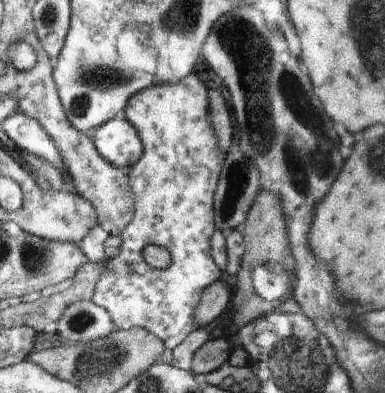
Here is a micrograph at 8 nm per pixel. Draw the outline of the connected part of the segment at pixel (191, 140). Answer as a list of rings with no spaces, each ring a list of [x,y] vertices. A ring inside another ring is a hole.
[[[195,72],[184,77],[179,83],[157,84],[155,86],[151,86],[149,89],[136,93],[131,97],[131,99],[129,99],[124,115],[126,120],[129,121],[129,123],[131,123],[131,125],[133,125],[137,130],[143,146],[143,151],[139,161],[126,170],[128,184],[134,195],[134,216],[129,222],[129,225],[125,227],[123,233],[120,235],[122,239],[120,255],[117,255],[117,257],[113,259],[106,259],[103,272],[101,272],[101,275],[98,277],[91,299],[95,305],[106,309],[106,312],[109,313],[113,320],[115,329],[148,329],[165,344],[166,348],[169,349],[175,349],[177,345],[179,345],[186,337],[189,337],[191,333],[196,332],[199,328],[205,327],[205,325],[199,325],[198,321],[195,319],[196,309],[200,307],[202,297],[204,296],[204,289],[214,281],[224,279],[224,273],[219,269],[219,267],[217,267],[215,260],[212,258],[210,252],[210,239],[216,230],[216,225],[214,224],[214,193],[218,184],[222,165],[226,158],[226,152],[223,151],[217,143],[218,139],[216,129],[213,129],[213,121],[211,121],[211,115],[209,115],[210,101],[207,95],[209,95],[209,93],[207,93],[207,87],[197,79],[197,72]],[[149,244],[161,245],[169,251],[172,260],[166,269],[157,270],[145,262],[142,254],[143,248]]]

